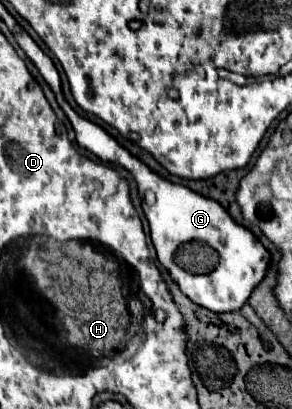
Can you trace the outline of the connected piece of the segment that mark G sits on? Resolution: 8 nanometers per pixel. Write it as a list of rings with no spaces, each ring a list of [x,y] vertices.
[[[20,31],[16,35],[16,41],[18,45],[24,49],[24,53],[30,57],[30,61],[36,65],[36,69],[40,71],[40,75],[44,77],[44,81],[50,85],[50,89],[56,93],[56,101],[58,105],[62,107],[62,111],[66,113],[68,121],[72,123],[74,131],[76,131],[76,141],[80,147],[86,147],[90,153],[94,153],[100,161],[106,161],[106,163],[116,163],[120,167],[124,167],[136,181],[138,185],[138,193],[144,191],[142,195],[142,209],[144,209],[144,215],[150,223],[150,233],[152,233],[152,243],[156,247],[156,255],[158,255],[158,261],[162,263],[164,269],[168,269],[170,277],[178,283],[180,291],[190,299],[190,301],[196,301],[196,305],[200,307],[206,307],[206,309],[212,309],[216,313],[222,313],[222,311],[238,311],[250,297],[252,289],[262,281],[264,273],[266,273],[266,267],[268,267],[268,261],[270,261],[270,255],[268,251],[256,241],[256,237],[252,235],[252,231],[248,231],[246,227],[240,227],[232,221],[232,217],[226,213],[226,209],[212,201],[212,199],[206,199],[194,191],[190,191],[188,187],[184,185],[176,185],[176,183],[170,183],[166,181],[164,177],[160,177],[158,173],[154,173],[148,165],[144,165],[140,159],[136,159],[134,155],[130,155],[112,135],[108,135],[100,125],[80,117],[70,105],[68,101],[64,99],[62,95],[62,87],[60,87],[60,77],[58,77],[58,71],[52,63],[52,59],[32,41],[32,37],[24,31]]]

